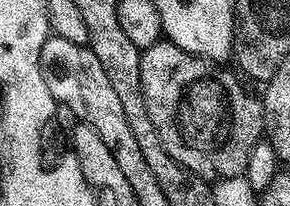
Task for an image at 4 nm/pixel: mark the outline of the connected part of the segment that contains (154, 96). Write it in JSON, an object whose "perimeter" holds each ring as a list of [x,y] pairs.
{"perimeter":[[[168,41],[146,47],[141,53],[139,77],[143,81],[143,101],[147,101],[147,113],[151,113],[151,125],[155,125],[167,153],[206,181],[245,175],[251,149],[263,139],[266,117],[262,100],[248,95],[241,88],[242,80],[234,75],[220,62],[187,53]]]}

